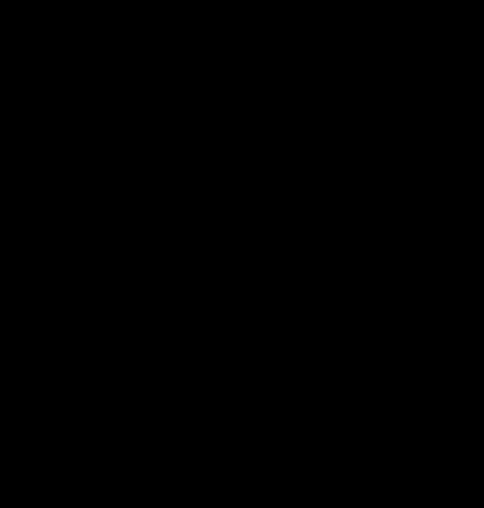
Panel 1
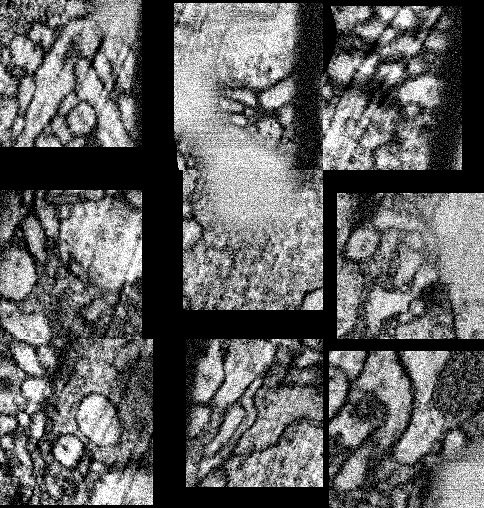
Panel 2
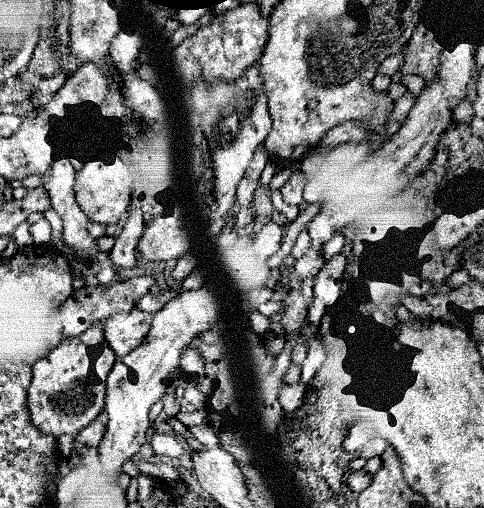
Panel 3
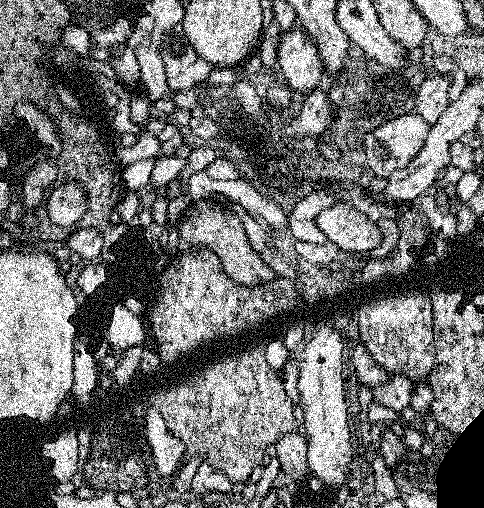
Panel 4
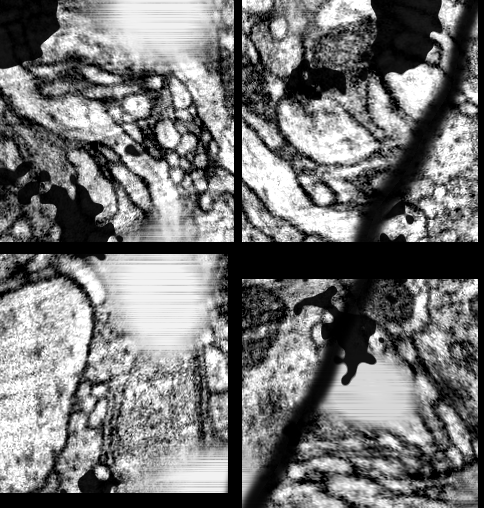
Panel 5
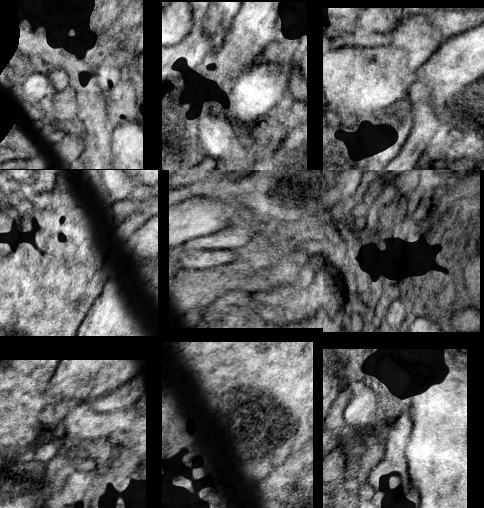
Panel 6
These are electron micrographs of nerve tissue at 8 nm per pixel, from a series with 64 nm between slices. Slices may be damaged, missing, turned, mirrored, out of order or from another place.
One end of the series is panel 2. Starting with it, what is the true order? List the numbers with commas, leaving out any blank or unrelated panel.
2, 4, 6, 3, 5

